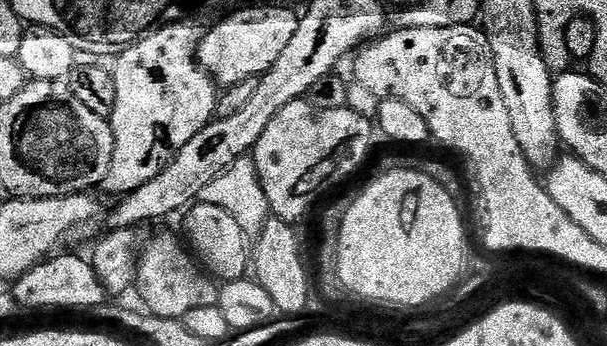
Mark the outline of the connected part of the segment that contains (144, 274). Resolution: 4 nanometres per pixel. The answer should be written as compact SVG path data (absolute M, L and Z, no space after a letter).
M155 234L151 239L144 241L141 246L141 253L135 267L134 293L139 293L139 298L144 302L146 309L158 318L183 319L187 312L195 308L209 308L219 305L219 286L214 277L205 273L203 266L193 260L188 247L181 241L178 234Z

